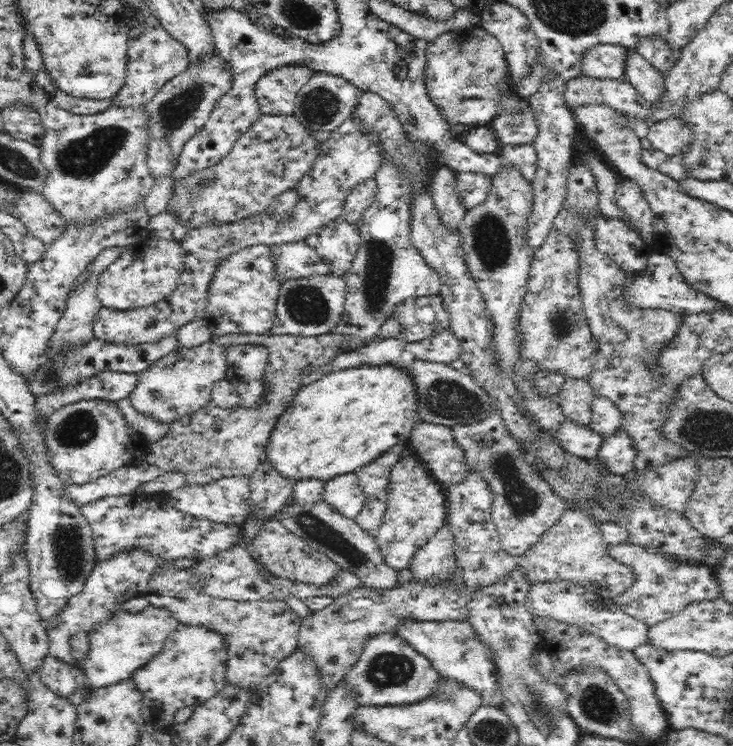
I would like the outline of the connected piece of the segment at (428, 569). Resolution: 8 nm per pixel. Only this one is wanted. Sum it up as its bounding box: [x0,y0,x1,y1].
[409,526,455,586]

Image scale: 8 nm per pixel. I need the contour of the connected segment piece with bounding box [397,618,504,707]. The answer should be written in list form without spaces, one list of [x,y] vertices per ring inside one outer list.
[[[468,618],[462,622],[460,620],[409,621],[400,628],[400,632],[397,634],[400,634],[428,658],[432,666],[436,667],[446,680],[467,686],[481,698],[481,702],[488,706],[503,706],[504,687],[500,681],[500,667],[496,663],[494,649],[482,640],[480,634],[476,634],[476,629]]]

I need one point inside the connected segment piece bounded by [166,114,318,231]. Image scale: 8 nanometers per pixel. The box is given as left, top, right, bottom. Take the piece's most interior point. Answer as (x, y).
(272, 157)

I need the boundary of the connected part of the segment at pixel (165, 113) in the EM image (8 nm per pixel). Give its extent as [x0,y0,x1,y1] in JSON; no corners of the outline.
[146,49,234,176]

